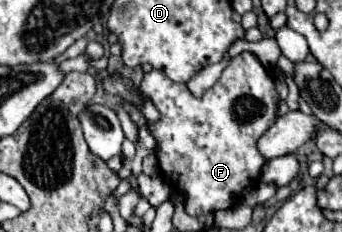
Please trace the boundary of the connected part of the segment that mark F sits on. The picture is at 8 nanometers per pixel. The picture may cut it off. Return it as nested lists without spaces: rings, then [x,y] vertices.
[[[241,53],[231,59],[231,63],[223,69],[219,81],[205,91],[201,99],[193,97],[185,83],[175,83],[161,71],[149,71],[145,73],[141,81],[141,91],[153,101],[153,105],[161,111],[161,121],[149,123],[151,133],[155,135],[159,147],[157,147],[157,159],[161,167],[161,175],[171,181],[171,185],[183,193],[185,197],[185,211],[189,215],[201,215],[207,211],[217,209],[229,209],[235,205],[235,199],[245,187],[257,185],[261,167],[265,159],[259,155],[255,143],[257,137],[265,129],[269,129],[277,119],[277,107],[279,107],[279,93],[275,89],[275,79],[271,71],[267,71],[261,61],[253,53]]]

